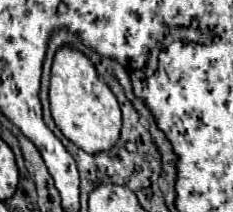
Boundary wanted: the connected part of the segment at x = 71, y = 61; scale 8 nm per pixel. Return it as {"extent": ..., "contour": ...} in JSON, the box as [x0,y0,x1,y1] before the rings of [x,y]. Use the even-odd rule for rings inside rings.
{"extent":[49,47,121,155],"contour":[[[69,47],[57,51],[51,69],[49,99],[55,125],[79,149],[93,155],[109,151],[119,141],[119,129],[121,129],[119,103],[111,93],[111,89],[105,85],[105,81],[99,79],[95,67],[83,53]]]}

